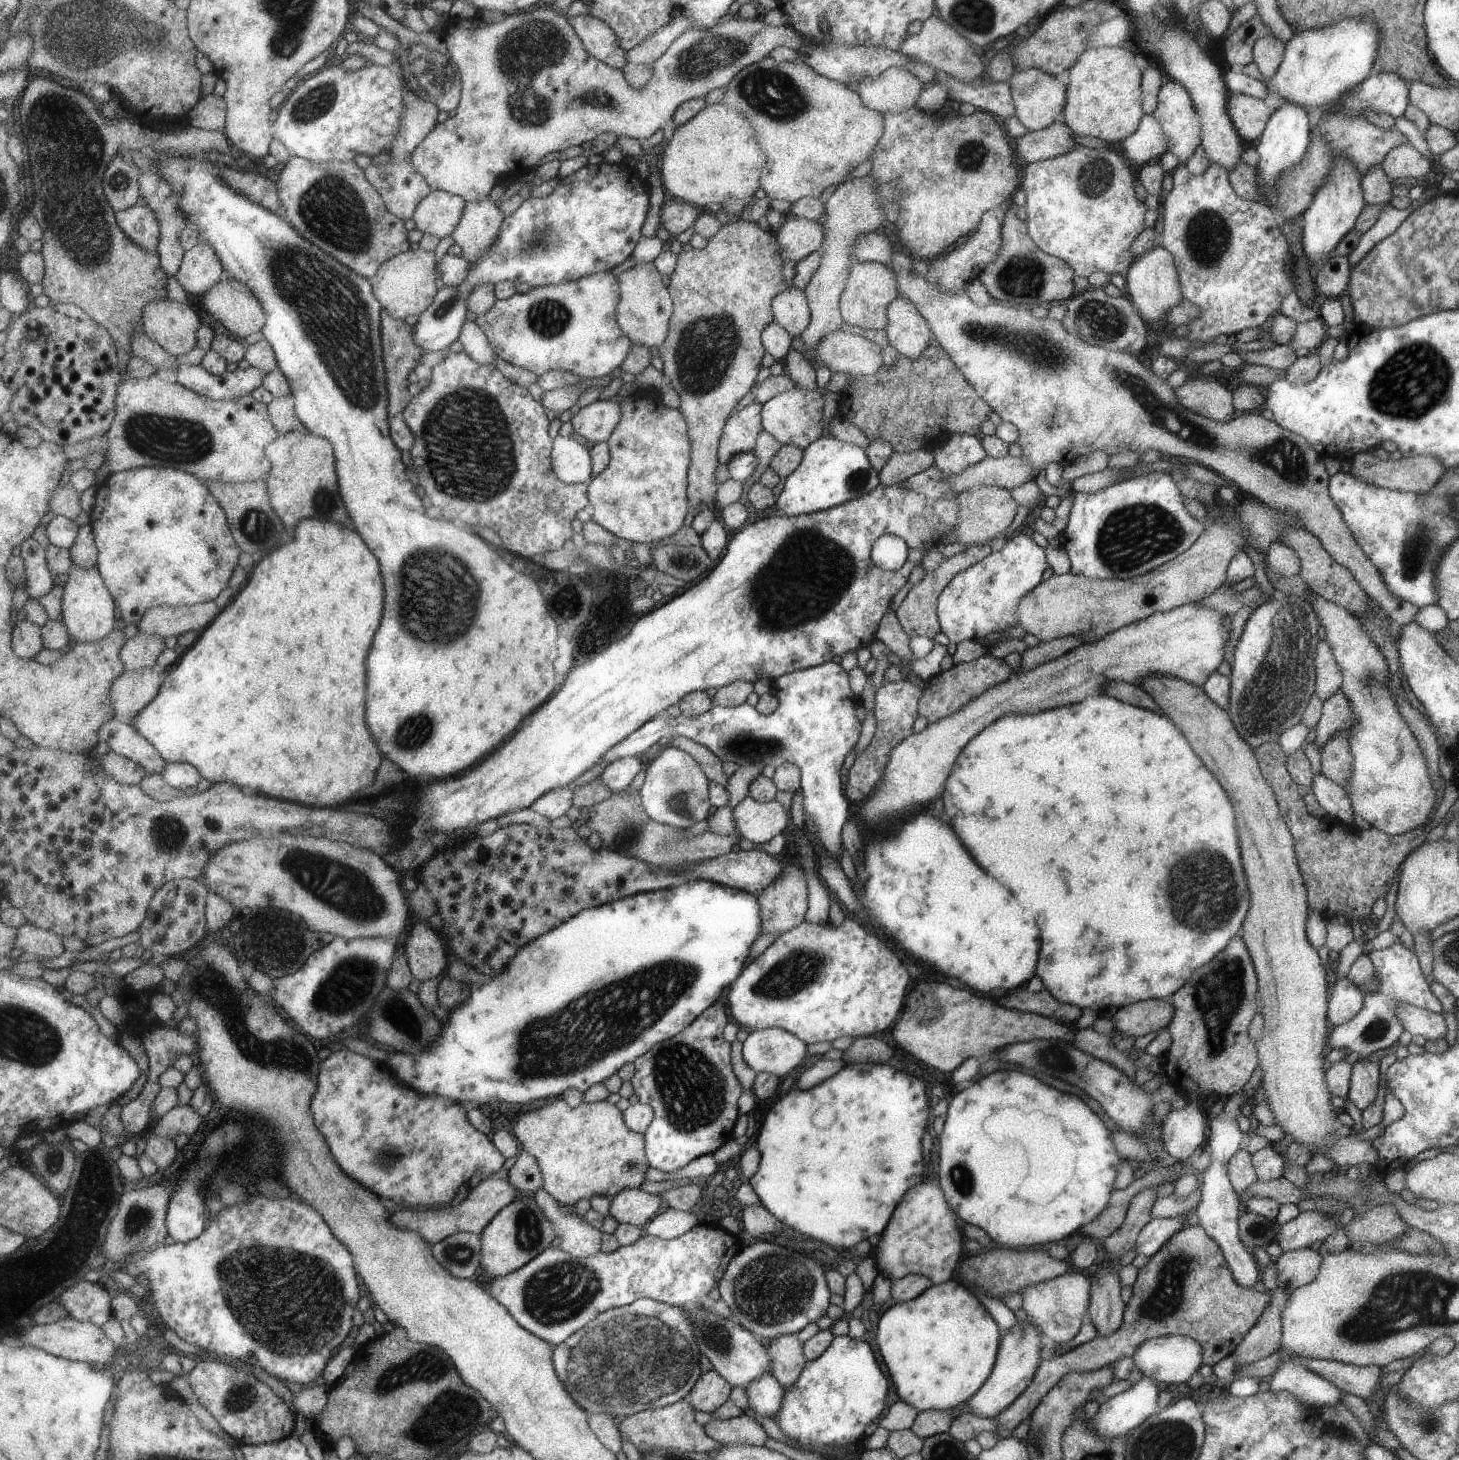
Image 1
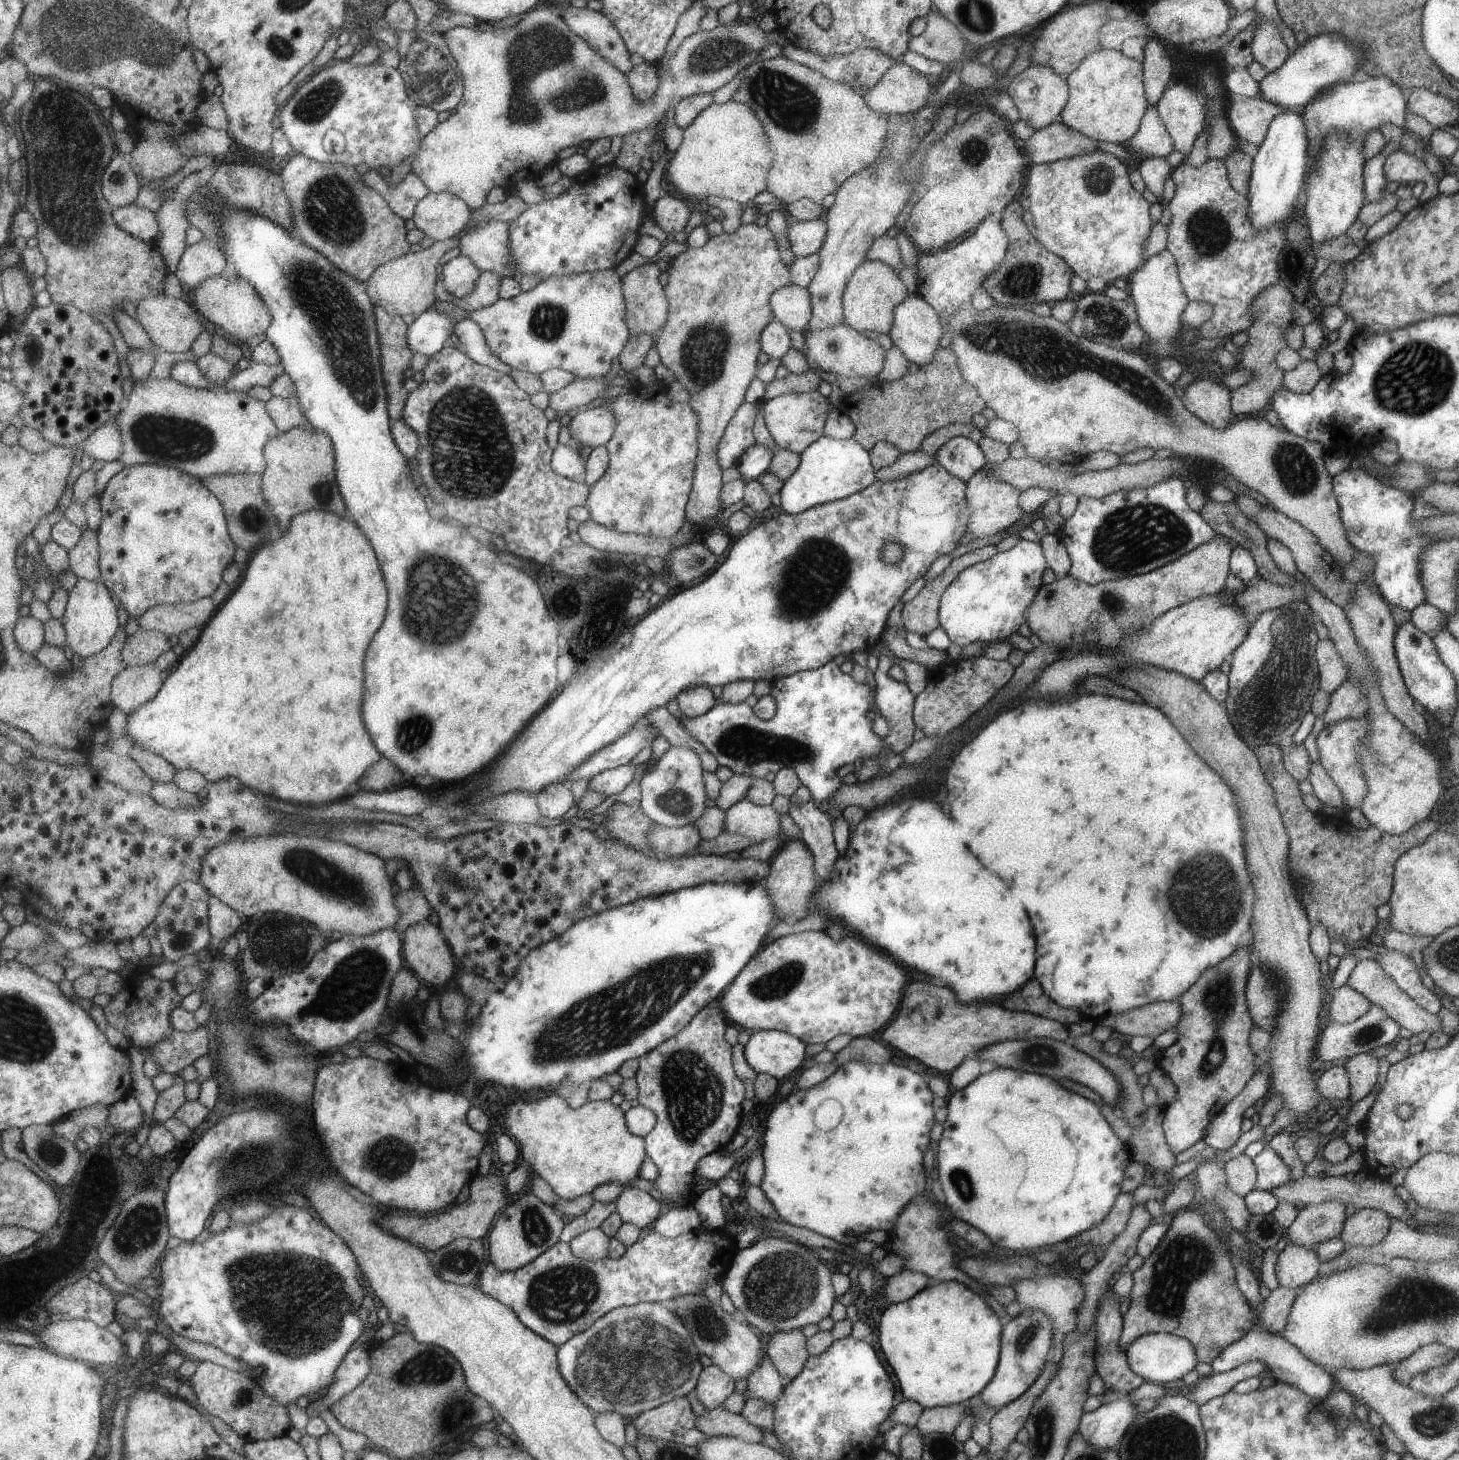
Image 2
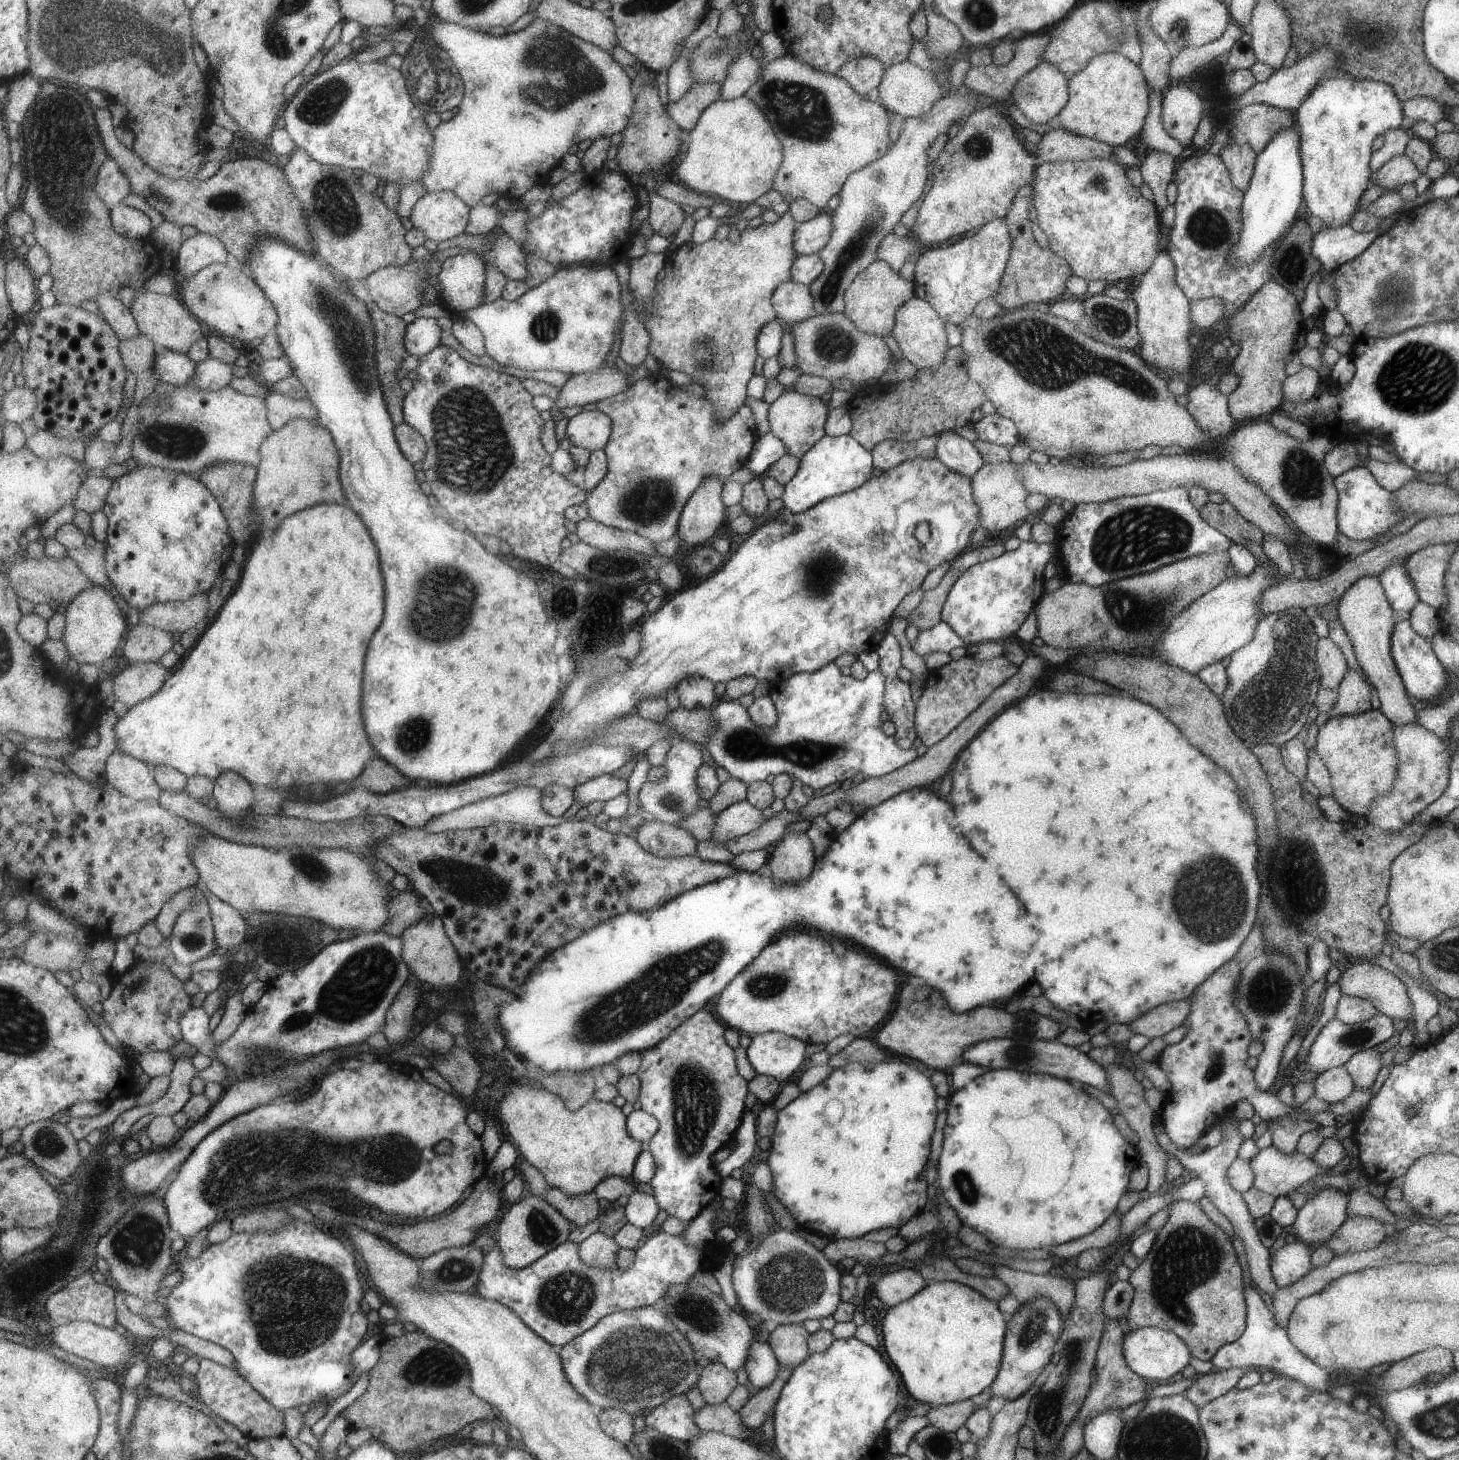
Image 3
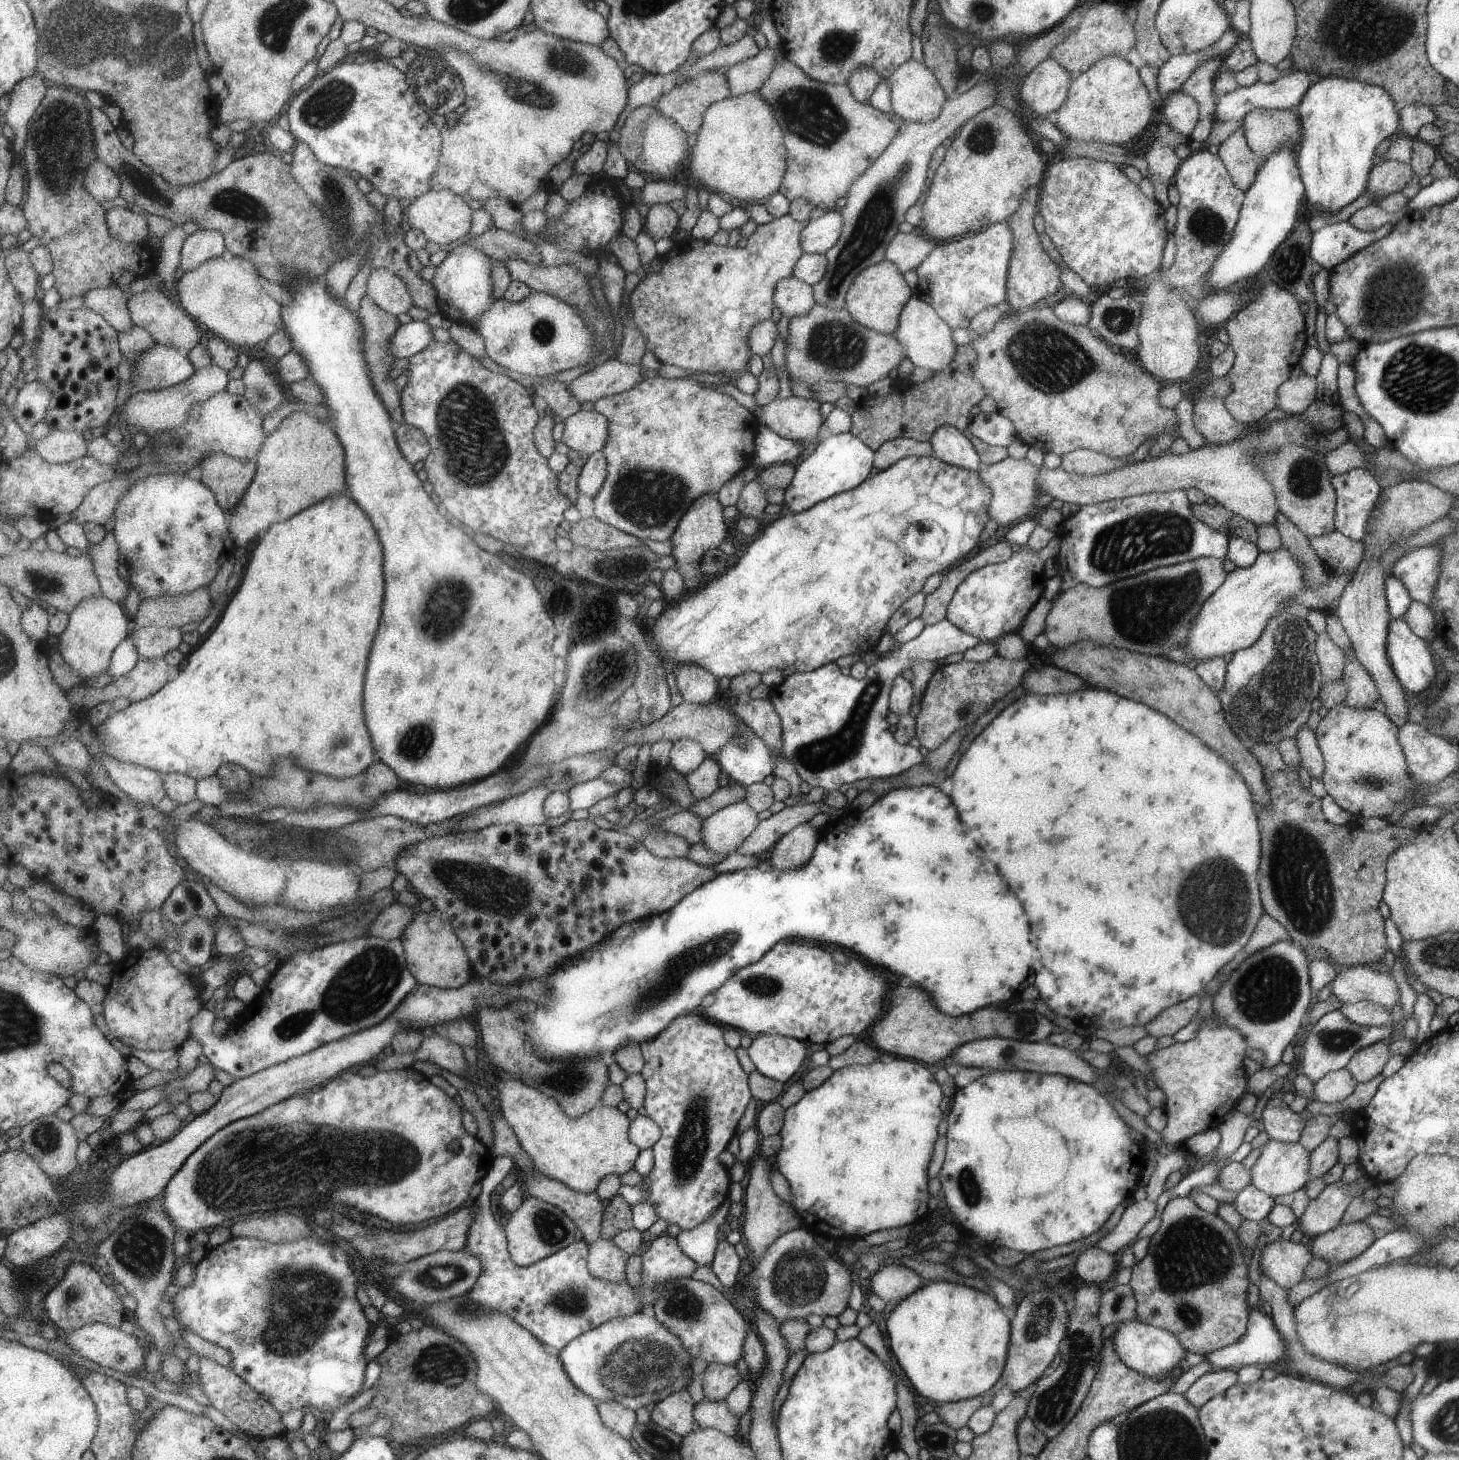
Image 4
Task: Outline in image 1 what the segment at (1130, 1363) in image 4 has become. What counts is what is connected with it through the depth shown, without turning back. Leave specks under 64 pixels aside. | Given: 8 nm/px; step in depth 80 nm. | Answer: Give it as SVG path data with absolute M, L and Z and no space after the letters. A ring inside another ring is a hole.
M1163 1335L1147 1339L1137 1348L1131 1359L1142 1376L1149 1376L1155 1383L1166 1387L1167 1385L1183 1384L1193 1374L1199 1372L1203 1364L1203 1355L1202 1346L1192 1338L1183 1335Z

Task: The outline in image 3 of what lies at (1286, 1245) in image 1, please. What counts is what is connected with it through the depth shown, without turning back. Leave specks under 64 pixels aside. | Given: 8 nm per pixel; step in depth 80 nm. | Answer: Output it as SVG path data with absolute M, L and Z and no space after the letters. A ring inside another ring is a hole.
M1324 1187L1296 1210L1295 1220L1289 1230L1297 1240L1314 1247L1323 1243L1341 1226L1347 1218L1347 1197L1339 1189Z

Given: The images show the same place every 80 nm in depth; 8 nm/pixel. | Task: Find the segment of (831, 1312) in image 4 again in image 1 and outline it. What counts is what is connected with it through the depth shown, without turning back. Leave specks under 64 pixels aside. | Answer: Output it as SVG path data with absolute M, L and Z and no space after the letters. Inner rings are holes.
M761 1239L742 1244L741 1250L730 1260L725 1274L718 1280L717 1290L730 1308L731 1314L727 1319L763 1338L777 1339L781 1335L798 1333L805 1324L821 1318L829 1306L829 1290L825 1286L823 1270L815 1260L798 1251L787 1252L775 1243L761 1242Z

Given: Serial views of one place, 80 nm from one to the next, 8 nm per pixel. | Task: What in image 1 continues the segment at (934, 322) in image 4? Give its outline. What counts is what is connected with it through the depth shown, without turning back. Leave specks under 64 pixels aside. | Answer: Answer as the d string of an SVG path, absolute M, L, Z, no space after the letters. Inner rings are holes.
M905 298L895 299L886 309L886 317L889 323L883 332L898 355L910 360L922 355L933 334L917 306Z

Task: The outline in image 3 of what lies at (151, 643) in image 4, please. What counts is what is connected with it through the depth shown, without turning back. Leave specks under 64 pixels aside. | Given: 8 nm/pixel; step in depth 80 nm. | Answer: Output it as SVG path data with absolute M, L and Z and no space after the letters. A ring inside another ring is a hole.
M139 624L127 632L123 652L129 663L156 663L173 650L173 644L172 632Z

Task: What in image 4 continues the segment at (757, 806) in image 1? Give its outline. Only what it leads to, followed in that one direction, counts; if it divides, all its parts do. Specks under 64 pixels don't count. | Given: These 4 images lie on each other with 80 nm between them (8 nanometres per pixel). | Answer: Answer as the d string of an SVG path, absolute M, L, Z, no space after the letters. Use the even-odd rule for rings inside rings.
M741 800L728 804L702 820L701 838L707 850L731 854L757 826L756 812Z

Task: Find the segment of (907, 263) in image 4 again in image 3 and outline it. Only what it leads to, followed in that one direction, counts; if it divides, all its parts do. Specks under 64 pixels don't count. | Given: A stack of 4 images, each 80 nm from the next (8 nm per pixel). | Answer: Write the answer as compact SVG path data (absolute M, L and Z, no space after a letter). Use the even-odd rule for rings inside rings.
M891 233L879 243L877 258L885 261L897 272L911 256L919 256L923 250L924 248L919 246L908 234L898 237Z

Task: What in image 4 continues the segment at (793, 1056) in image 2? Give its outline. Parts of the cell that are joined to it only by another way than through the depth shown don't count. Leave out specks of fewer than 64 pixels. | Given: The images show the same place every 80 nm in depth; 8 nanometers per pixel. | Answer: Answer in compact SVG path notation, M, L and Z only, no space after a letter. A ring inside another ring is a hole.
M765 1033L752 1036L746 1050L755 1071L784 1084L805 1058L804 1043L780 1034Z

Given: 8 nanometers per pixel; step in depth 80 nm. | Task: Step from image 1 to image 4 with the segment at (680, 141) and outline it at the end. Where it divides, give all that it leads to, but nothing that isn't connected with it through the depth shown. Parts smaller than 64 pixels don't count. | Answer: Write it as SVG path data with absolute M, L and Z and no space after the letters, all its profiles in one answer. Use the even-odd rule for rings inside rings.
M757 93L725 97L710 104L703 116L701 128L696 132L697 141L689 157L688 170L709 192L717 193L734 204L760 203L778 191L786 170L784 134L770 104Z

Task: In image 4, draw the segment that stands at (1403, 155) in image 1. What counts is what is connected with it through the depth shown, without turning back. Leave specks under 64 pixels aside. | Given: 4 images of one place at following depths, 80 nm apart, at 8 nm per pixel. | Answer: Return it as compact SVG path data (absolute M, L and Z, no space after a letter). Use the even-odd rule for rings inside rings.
M1387 159L1373 164L1367 179L1366 191L1375 200L1401 191L1414 175L1409 162Z

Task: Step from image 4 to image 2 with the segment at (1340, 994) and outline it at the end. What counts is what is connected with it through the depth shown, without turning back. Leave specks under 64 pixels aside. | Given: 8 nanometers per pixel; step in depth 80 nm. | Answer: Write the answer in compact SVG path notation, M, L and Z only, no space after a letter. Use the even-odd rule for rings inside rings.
M1368 959L1357 961L1344 984L1351 990L1366 997L1371 1005L1381 1007L1391 1017L1391 1020L1396 1021L1400 1027L1406 1028L1412 1034L1417 1034L1424 1030L1431 1034L1441 1028L1439 1017L1423 1010L1411 997L1407 997L1405 992L1398 988L1395 982L1386 975L1380 964L1377 964L1377 961Z

